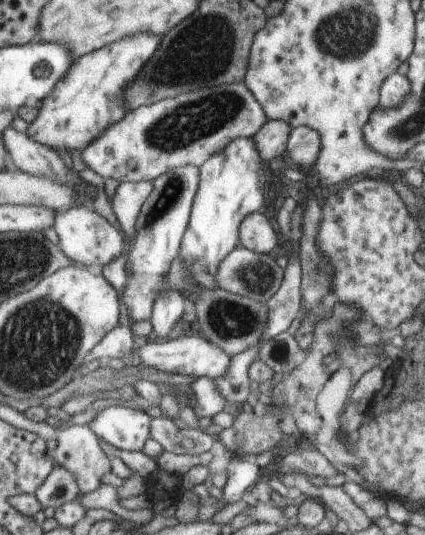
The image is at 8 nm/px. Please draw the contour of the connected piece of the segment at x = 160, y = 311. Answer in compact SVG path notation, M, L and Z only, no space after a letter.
M172 288L165 289L158 296L152 317L149 319L152 326L151 336L167 337L179 319L187 316L186 304L179 291Z

